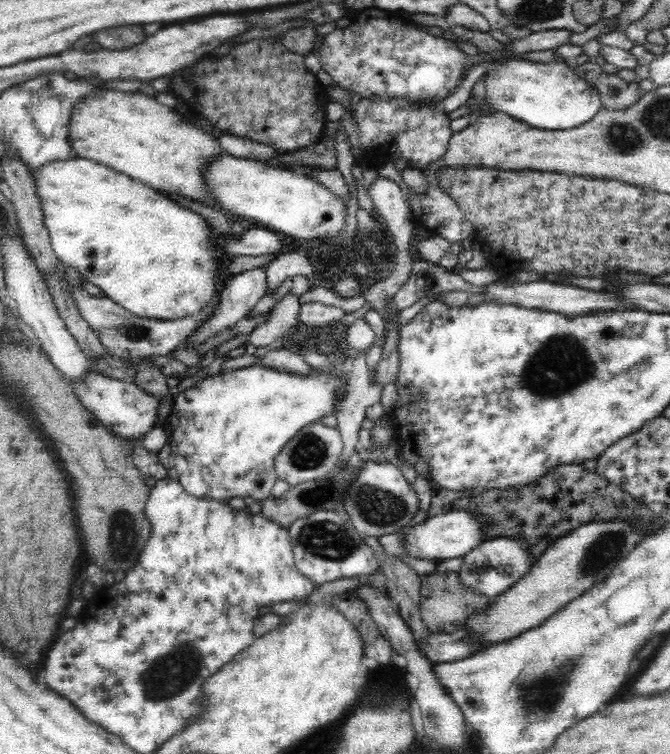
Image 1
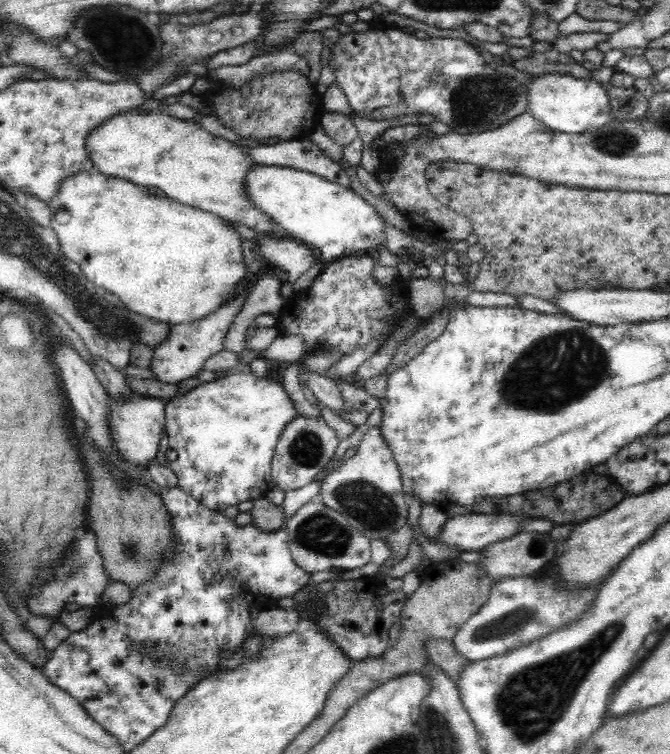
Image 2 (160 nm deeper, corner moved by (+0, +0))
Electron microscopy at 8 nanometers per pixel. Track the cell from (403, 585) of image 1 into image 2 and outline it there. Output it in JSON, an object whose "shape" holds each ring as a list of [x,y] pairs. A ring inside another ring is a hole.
{"shape":[[[428,639],[425,645],[429,652],[430,662],[440,668],[444,675],[456,680],[456,682],[464,667],[472,662],[456,650],[453,641]]]}

